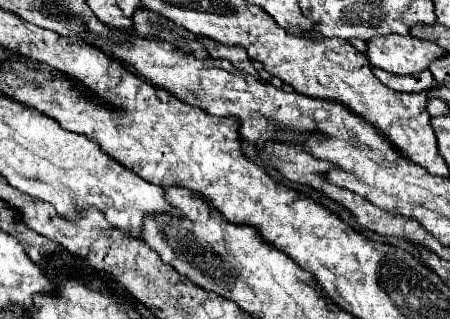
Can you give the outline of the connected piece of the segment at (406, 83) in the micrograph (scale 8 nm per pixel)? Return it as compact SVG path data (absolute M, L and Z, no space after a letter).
M373 69L375 77L381 79L383 85L387 85L389 89L395 91L421 91L421 89L429 89L433 85L433 75L425 69L421 73L413 73L413 75L395 75L395 73L383 73L383 69Z

